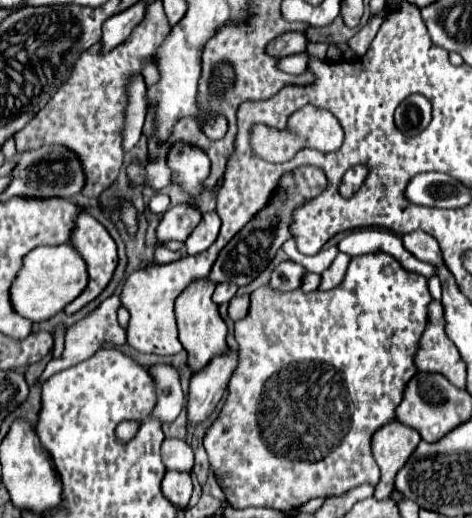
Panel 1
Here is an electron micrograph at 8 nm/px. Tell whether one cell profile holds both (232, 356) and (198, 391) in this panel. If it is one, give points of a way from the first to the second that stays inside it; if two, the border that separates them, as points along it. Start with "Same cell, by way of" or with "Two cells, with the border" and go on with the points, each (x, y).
Same cell, by way of (219, 378)

